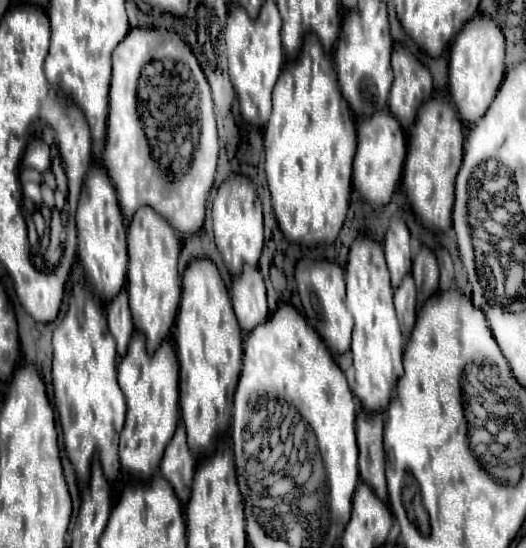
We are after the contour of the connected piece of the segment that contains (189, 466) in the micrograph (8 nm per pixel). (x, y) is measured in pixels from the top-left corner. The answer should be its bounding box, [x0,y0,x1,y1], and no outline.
[159,423,197,503]

